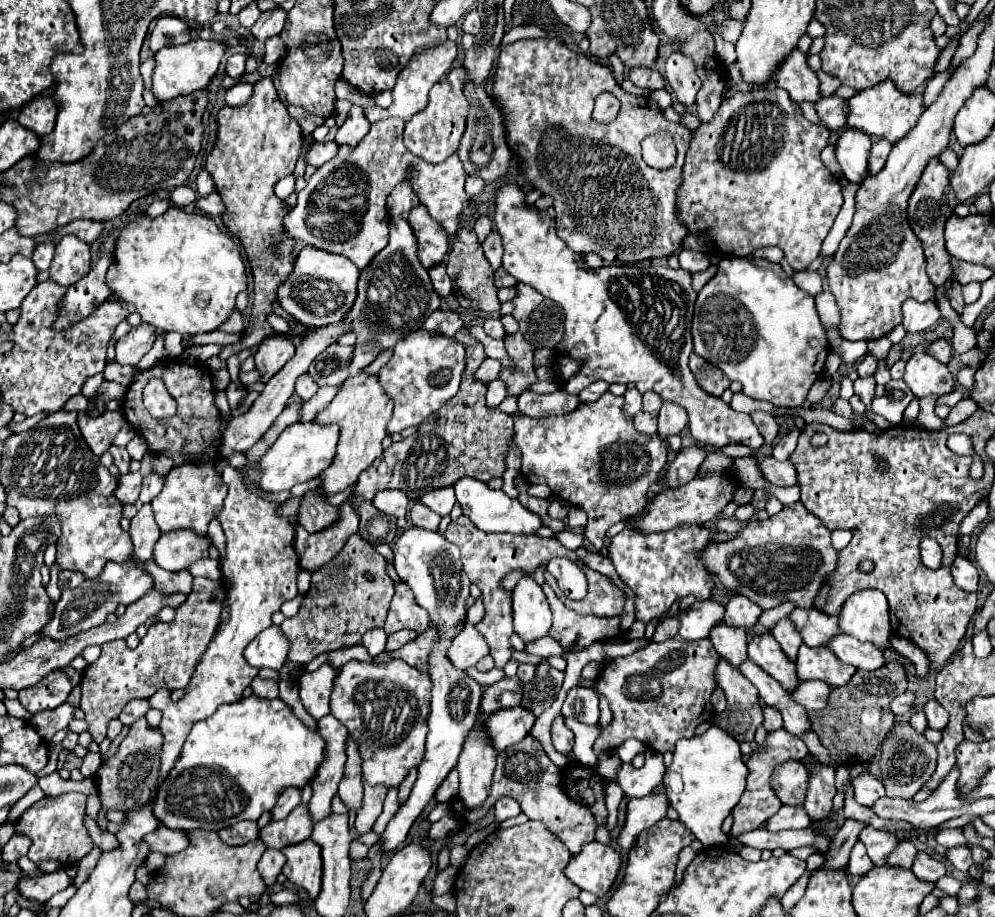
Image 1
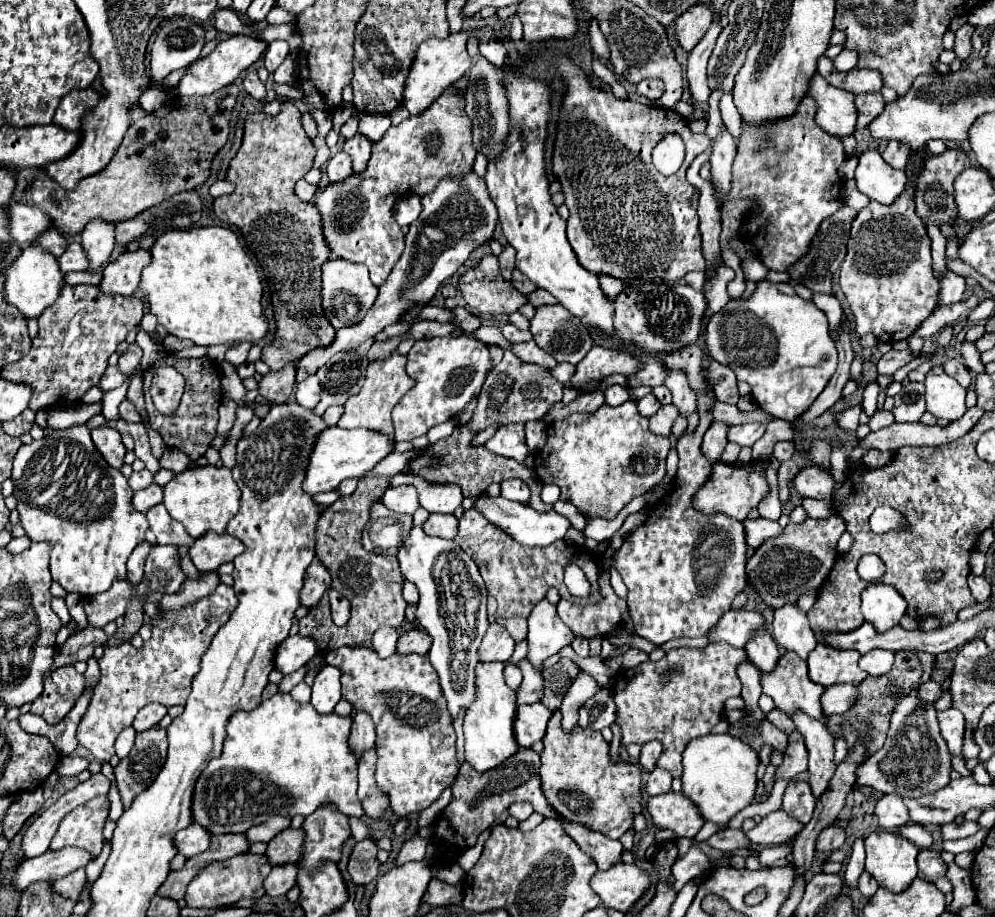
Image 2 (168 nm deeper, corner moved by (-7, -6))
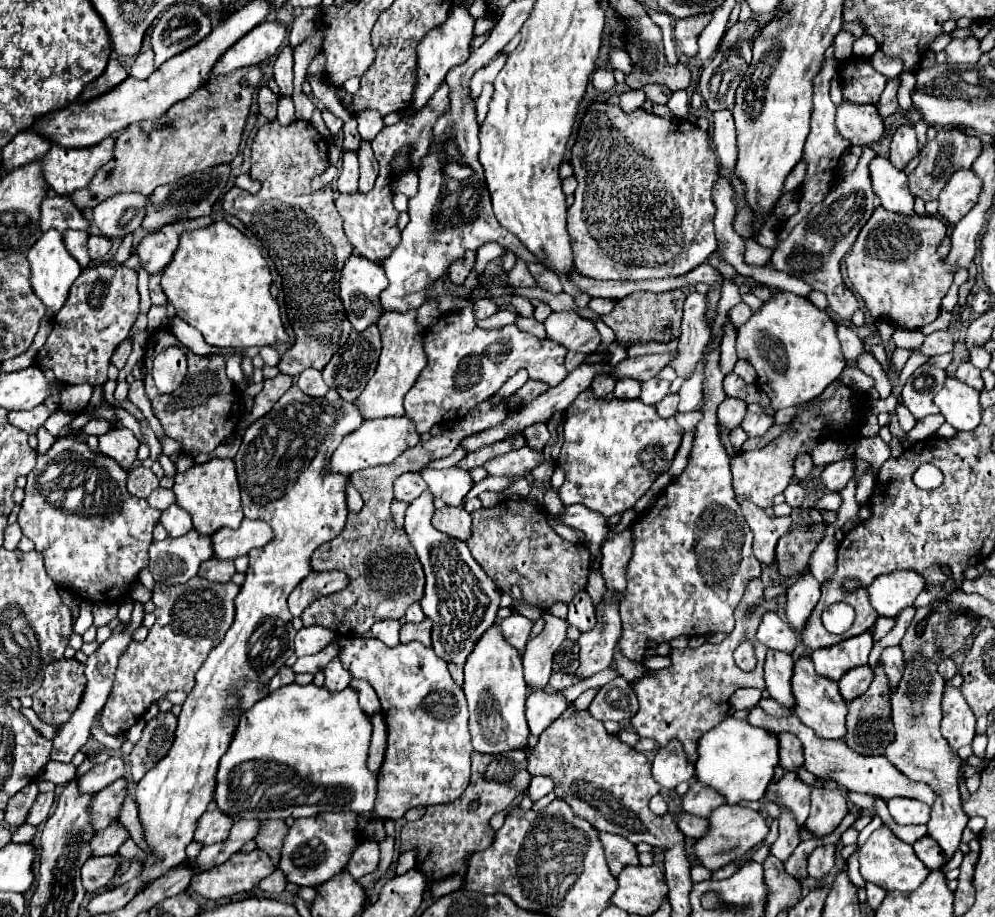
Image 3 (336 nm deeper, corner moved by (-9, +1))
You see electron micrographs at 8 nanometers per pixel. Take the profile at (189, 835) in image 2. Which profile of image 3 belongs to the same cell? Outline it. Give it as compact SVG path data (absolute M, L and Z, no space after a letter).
M218 808L208 810L206 814L202 814L202 818L198 822L198 828L194 832L194 840L200 844L206 844L206 846L222 842L228 838L232 824L234 824L234 820L226 818L226 814L222 814Z

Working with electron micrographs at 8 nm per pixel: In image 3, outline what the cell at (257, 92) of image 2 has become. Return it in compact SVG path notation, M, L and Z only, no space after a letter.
M262 86L258 92L258 106L260 106L260 114L268 120L276 118L276 104L278 104L278 96L272 94L272 90L268 86Z

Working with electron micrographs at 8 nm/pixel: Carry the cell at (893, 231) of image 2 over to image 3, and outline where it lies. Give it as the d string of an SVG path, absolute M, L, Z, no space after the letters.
M884 208L874 210L846 256L852 290L866 302L872 318L884 316L908 330L920 330L938 318L940 302L954 278L938 254L938 246L946 236L948 226L940 218L902 216Z

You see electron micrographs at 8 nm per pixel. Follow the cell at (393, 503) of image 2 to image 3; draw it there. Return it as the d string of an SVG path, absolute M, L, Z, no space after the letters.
M406 472L394 482L394 498L410 504L426 490L426 482L422 482L420 472Z

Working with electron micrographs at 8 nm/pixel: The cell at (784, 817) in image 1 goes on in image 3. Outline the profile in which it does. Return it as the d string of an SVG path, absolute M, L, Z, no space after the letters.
M736 804L736 808L732 806L720 806L716 808L710 816L708 816L708 832L694 842L692 854L694 858L708 870L718 870L728 866L730 862L734 862L736 858L742 858L752 846L756 846L758 842L762 842L768 834L768 826L766 820L760 812L752 810L752 808L742 808Z

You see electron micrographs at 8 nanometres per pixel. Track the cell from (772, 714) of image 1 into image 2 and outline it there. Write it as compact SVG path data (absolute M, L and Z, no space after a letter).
M772 709L772 711L766 715L766 719L772 721L772 723L774 723L780 731L784 731L786 735L790 735L790 733L794 731L794 723L792 723L792 719L790 719L788 715L780 713L780 709Z

